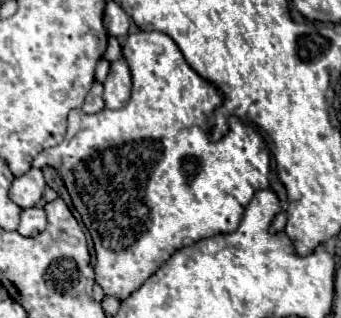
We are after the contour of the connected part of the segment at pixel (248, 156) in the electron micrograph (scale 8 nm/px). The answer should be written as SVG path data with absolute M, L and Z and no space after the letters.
M131 34L123 44L123 58L127 58L133 78L129 102L119 110L105 108L97 114L71 110L65 140L55 148L43 150L31 162L33 168L43 170L47 166L59 174L93 238L97 254L95 282L117 300L135 292L175 250L199 238L235 230L253 194L269 188L271 158L261 132L235 114L227 116L225 136L219 140L207 136L205 128L227 96L217 84L205 80L187 64L179 46L167 34Z

